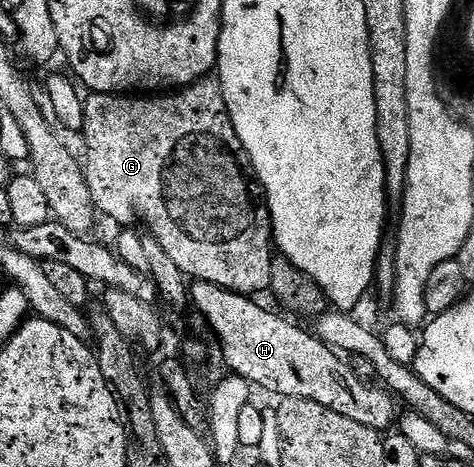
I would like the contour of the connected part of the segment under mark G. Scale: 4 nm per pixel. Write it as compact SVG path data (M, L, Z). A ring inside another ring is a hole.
M205 78L196 81L195 84L189 84L186 88L181 88L179 90L173 91L171 93L173 96L156 96L153 100L131 100L133 97L128 94L109 94L106 92L97 92L95 94L89 95L84 101L84 130L82 133L82 139L84 139L84 148L88 151L88 161L83 161L83 169L85 180L88 183L90 194L92 195L93 202L96 203L97 209L101 213L108 212L111 208L124 208L129 204L142 219L148 223L147 231L154 238L158 238L158 242L162 246L162 250L166 250L166 254L170 254L170 258L174 258L175 264L178 265L178 270L182 270L184 275L191 278L193 281L201 280L202 282L214 282L214 286L222 286L226 290L231 292L240 292L244 296L255 297L256 292L265 291L266 288L266 278L270 274L272 269L272 261L274 259L274 241L272 238L272 216L268 213L268 202L261 189L259 180L256 179L256 173L252 171L252 163L248 157L248 151L242 146L242 142L238 138L238 134L234 130L232 125L232 119L228 113L228 107L224 101L224 91L220 85L219 79L216 78Z

